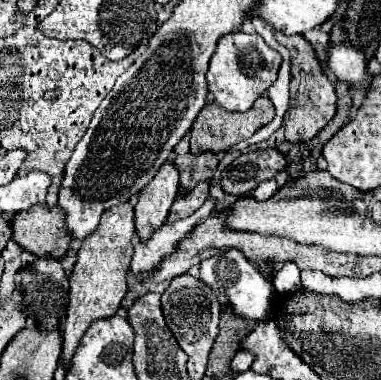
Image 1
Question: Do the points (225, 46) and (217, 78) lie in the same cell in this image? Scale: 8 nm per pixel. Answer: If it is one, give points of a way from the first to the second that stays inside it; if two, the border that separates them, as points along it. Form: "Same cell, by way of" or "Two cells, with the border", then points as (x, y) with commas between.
Same cell, by way of (224, 70)

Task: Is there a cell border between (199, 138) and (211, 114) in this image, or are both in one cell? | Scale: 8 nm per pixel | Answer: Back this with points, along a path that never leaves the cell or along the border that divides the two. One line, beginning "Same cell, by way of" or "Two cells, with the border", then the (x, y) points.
Same cell, by way of (204, 125)

